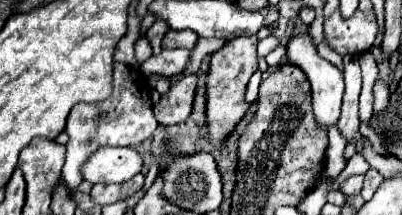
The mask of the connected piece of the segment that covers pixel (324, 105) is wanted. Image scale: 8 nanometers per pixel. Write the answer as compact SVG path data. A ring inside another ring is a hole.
M307 32L303 34L295 34L289 44L287 44L287 58L289 62L293 62L295 66L299 66L309 82L311 82L311 96L313 96L313 114L315 114L315 120L321 128L329 130L331 126L337 124L339 120L339 114L341 114L341 98L343 98L343 72L339 72L331 62L323 60L313 42L311 42L311 36Z

